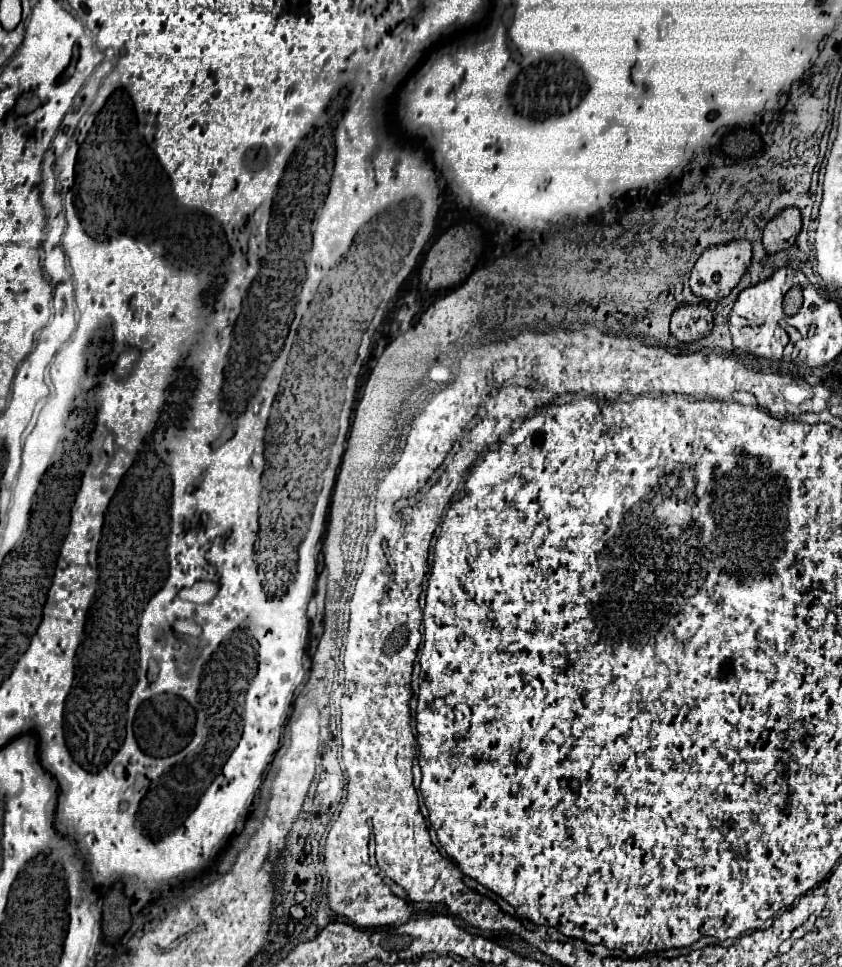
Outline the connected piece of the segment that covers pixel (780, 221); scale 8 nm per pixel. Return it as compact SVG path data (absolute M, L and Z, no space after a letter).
M788 207L782 213L778 213L764 227L762 245L764 245L766 253L774 255L774 253L784 251L790 245L794 245L800 229L802 229L802 219L800 219L800 211L796 207Z

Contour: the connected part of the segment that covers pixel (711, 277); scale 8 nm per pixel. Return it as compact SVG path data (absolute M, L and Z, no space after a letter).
M736 239L726 245L716 245L716 247L706 249L700 255L700 259L696 261L692 275L690 275L692 293L706 301L718 301L718 299L728 297L732 293L732 289L742 281L744 273L748 271L750 259L752 259L752 247L746 239Z

